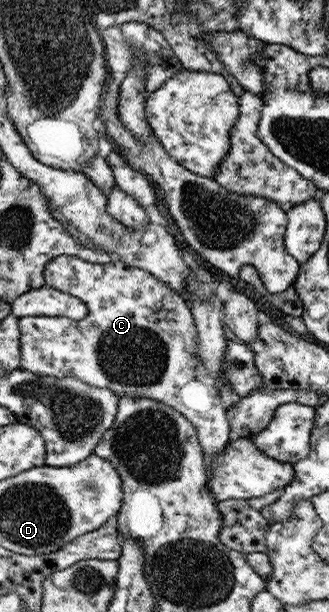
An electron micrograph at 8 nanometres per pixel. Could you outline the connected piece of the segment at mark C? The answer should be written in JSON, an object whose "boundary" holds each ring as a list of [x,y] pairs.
{"boundary":[[[60,255],[57,258],[51,259],[51,261],[47,263],[45,280],[47,286],[62,291],[63,293],[68,293],[73,297],[78,297],[86,305],[88,312],[87,315],[80,320],[69,319],[67,316],[31,316],[19,318],[18,323],[21,325],[21,367],[39,375],[55,376],[58,378],[64,378],[67,376],[79,378],[86,384],[91,384],[93,387],[110,389],[119,395],[119,397],[144,397],[156,399],[160,402],[169,404],[186,416],[186,418],[197,428],[198,440],[201,444],[201,449],[205,452],[206,467],[210,468],[211,465],[213,465],[213,461],[219,457],[219,454],[223,454],[225,447],[227,447],[227,443],[231,443],[231,428],[226,408],[221,405],[219,385],[216,383],[214,377],[210,375],[210,371],[206,368],[202,359],[198,356],[198,328],[190,304],[187,303],[187,301],[184,300],[174,288],[169,287],[159,278],[151,275],[151,272],[139,269],[138,267],[133,267],[118,258],[116,258],[115,261],[106,264],[96,264],[83,261],[82,259],[70,255]]]}

